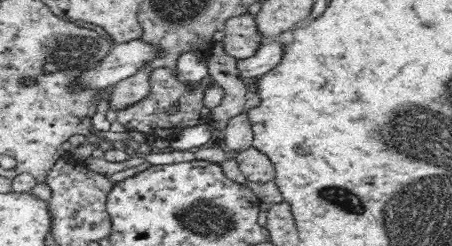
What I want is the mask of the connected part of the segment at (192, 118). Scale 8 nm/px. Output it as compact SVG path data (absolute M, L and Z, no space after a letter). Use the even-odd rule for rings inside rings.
M166 66L156 67L151 69L151 73L148 73L148 84L150 89L148 90L147 97L144 97L141 101L122 109L117 113L117 123L124 125L128 130L139 131L148 138L152 139L168 139L172 140L181 135L181 131L187 127L197 127L197 125L209 125L211 127L211 108L205 106L205 91L213 85L218 85L217 81L211 76L203 77L201 81L195 83L183 81L178 73L175 73L173 69L168 69ZM175 103L181 103L180 109L173 114L166 112L167 109L171 108Z

